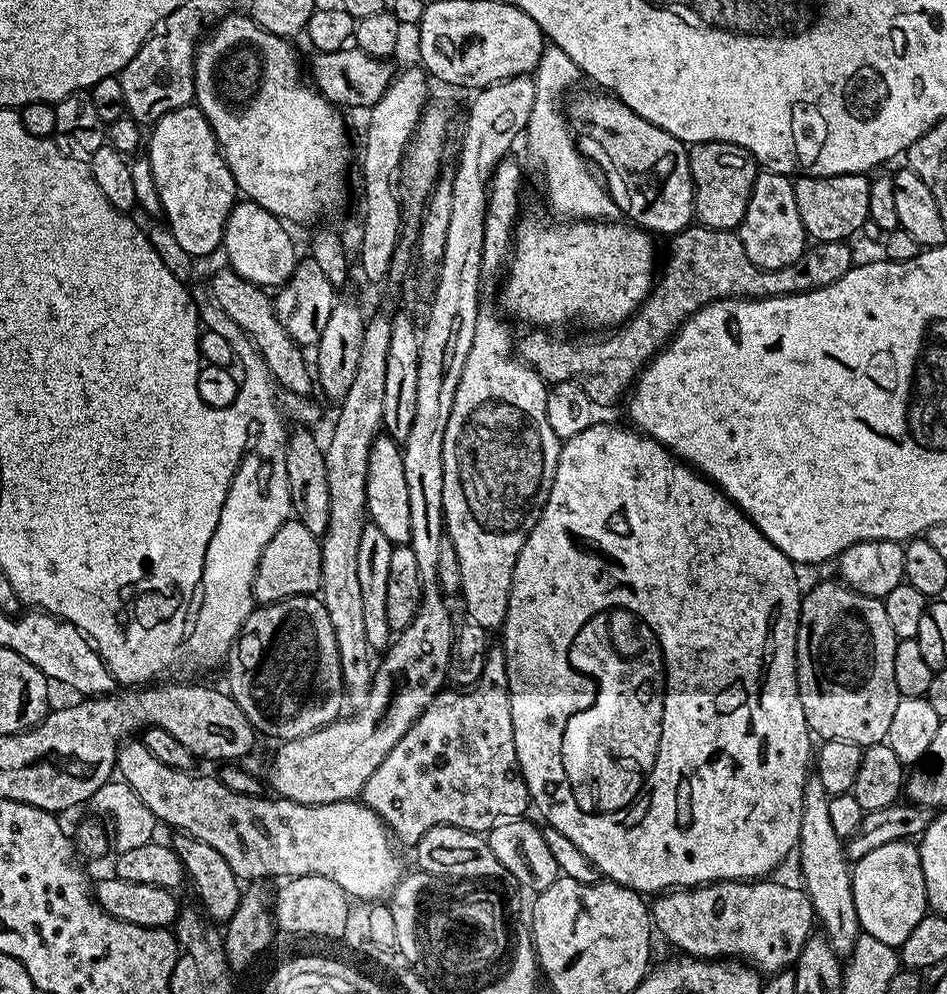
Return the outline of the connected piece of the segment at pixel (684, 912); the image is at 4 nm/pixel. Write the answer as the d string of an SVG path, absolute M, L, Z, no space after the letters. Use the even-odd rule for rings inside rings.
M761 878L755 882L717 880L695 888L668 890L653 900L656 901L651 901L650 915L655 931L680 948L676 950L701 958L739 958L751 962L764 974L791 969L802 954L802 946L806 946L814 932L814 913L808 893L803 887L781 884L775 878Z

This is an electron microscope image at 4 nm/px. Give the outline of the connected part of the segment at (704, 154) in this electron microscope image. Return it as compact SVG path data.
M706 142L688 148L692 185L696 188L695 219L703 227L727 232L739 229L750 202L750 190L758 171L756 159L742 146L730 142Z

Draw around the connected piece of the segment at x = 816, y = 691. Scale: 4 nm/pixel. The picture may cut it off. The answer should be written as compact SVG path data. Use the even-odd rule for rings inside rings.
M836 578L824 580L803 593L796 631L796 681L806 722L821 741L845 740L861 746L887 741L890 721L902 699L898 682L894 682L896 642L883 599L855 592Z

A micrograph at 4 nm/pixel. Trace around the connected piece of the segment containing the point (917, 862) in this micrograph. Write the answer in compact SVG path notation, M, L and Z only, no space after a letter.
M911 839L899 840L898 842L886 842L886 846L878 846L878 850L866 854L866 858L855 861L850 868L852 874L852 893L854 894L854 910L858 910L858 922L862 929L863 935L878 938L878 942L886 942L890 947L899 949L902 942L906 942L906 938L910 938L910 934L914 930L914 926L918 926L918 922L922 922L924 916L929 915L928 895L926 894L926 878L922 878L922 858L920 857L920 849Z

